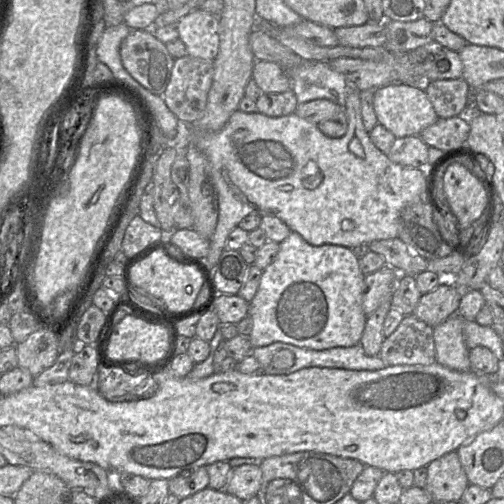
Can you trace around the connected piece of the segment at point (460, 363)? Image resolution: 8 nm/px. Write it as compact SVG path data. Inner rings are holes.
M458 314L433 328L436 362L449 369L471 371L469 349L465 344L462 319Z

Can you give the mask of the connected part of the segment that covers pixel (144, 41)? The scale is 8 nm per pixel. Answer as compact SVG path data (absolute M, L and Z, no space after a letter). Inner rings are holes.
M132 30L121 43L120 57L125 69L144 88L164 94L175 59L152 30Z

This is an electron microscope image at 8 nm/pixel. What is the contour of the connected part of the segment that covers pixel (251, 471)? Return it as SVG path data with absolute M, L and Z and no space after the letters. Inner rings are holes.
M241 465L232 468L225 491L246 502L257 493L262 483L262 470L259 465Z

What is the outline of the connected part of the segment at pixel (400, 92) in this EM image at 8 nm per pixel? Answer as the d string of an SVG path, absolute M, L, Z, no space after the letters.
M392 83L378 88L374 91L373 107L378 123L396 138L420 135L439 119L423 85Z

